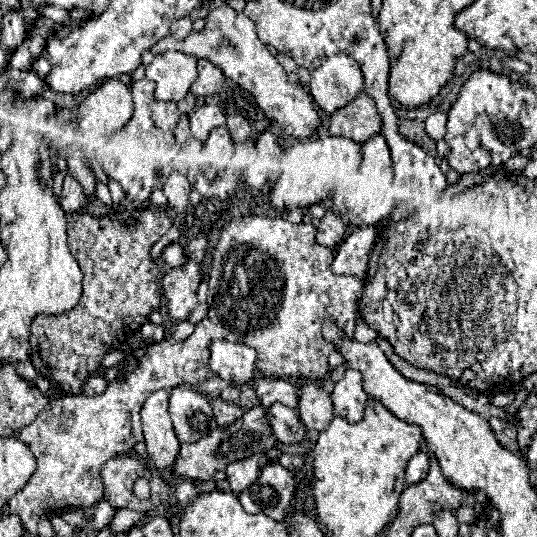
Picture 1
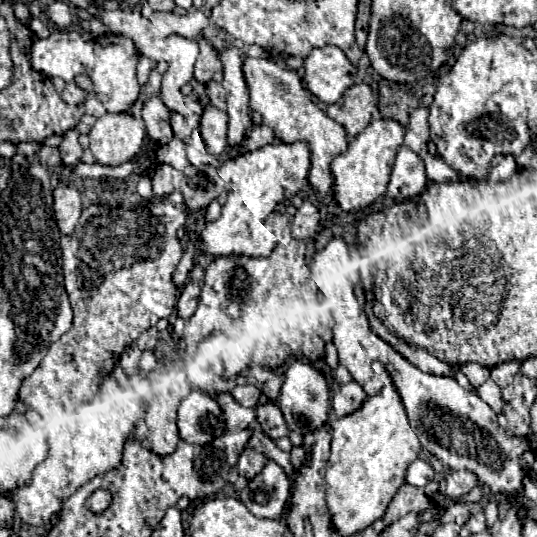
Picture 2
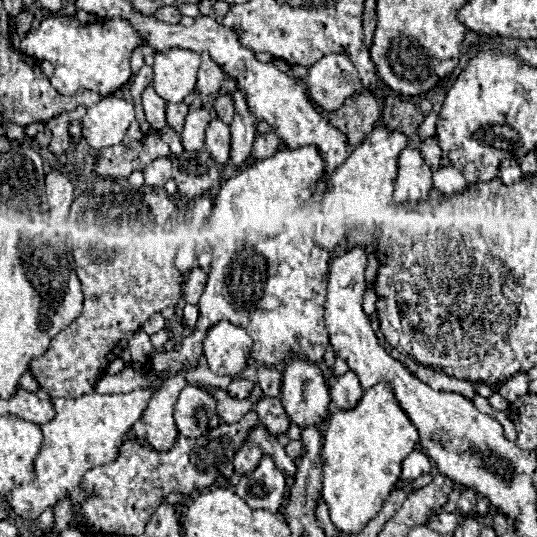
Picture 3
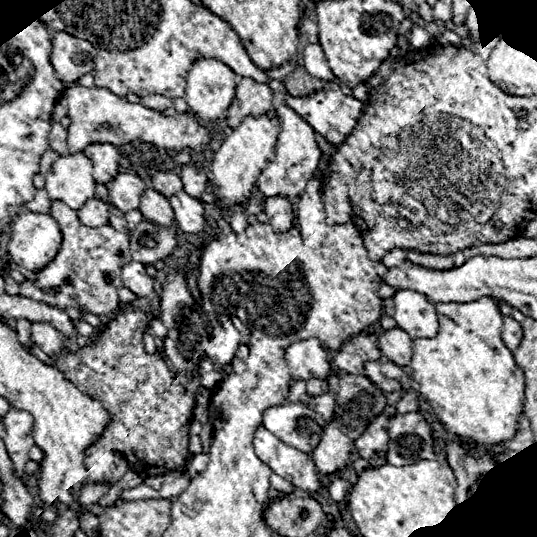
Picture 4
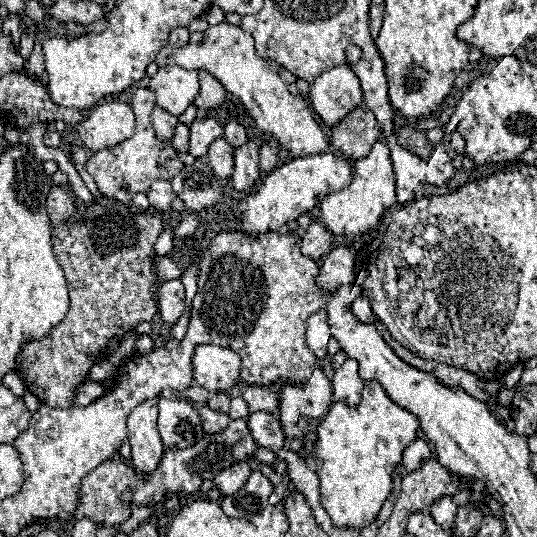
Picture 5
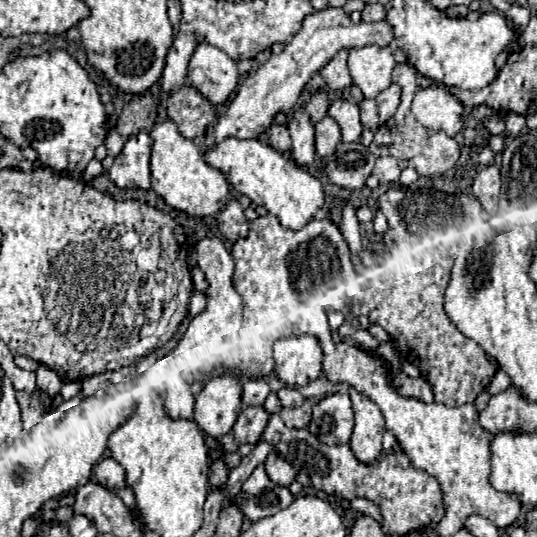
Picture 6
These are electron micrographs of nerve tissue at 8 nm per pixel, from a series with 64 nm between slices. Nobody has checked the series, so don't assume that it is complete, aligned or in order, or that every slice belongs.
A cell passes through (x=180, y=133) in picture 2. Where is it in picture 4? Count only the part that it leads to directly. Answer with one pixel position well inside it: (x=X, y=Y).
(x=117, y=219)

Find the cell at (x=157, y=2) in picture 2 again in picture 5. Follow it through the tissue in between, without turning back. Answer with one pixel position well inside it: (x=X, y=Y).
(x=180, y=37)

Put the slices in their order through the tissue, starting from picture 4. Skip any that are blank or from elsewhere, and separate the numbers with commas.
4, 1, 5, 6, 3, 2

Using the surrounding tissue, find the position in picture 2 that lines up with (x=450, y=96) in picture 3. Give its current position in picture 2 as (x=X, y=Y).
(x=446, y=87)

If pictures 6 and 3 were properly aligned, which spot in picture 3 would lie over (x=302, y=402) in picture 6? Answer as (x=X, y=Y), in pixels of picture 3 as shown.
(x=225, y=394)

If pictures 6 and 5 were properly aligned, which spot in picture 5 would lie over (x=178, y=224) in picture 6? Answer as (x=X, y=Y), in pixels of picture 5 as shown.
(x=369, y=243)

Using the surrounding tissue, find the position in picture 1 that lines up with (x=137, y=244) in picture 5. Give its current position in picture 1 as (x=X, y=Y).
(x=151, y=235)

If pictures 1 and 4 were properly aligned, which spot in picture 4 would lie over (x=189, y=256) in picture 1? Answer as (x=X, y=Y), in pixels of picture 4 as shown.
(x=180, y=319)

